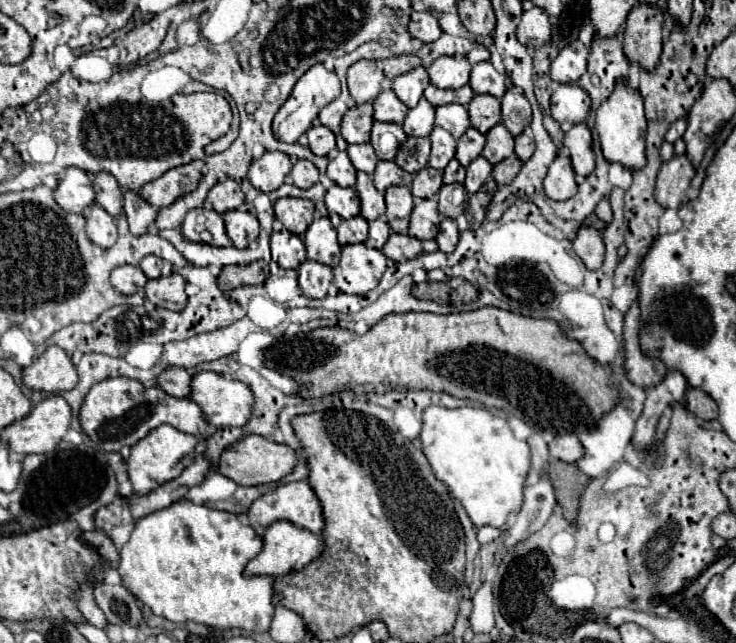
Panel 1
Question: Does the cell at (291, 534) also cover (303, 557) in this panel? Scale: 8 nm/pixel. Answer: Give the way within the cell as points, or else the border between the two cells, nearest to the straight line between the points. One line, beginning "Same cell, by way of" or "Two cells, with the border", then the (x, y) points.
Same cell, by way of (305, 555)

